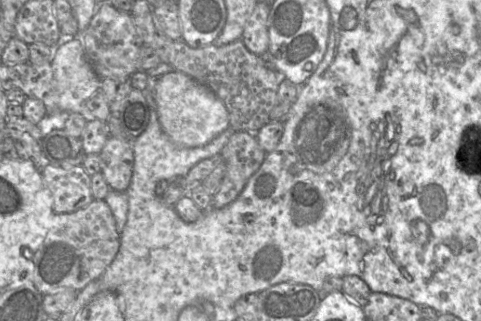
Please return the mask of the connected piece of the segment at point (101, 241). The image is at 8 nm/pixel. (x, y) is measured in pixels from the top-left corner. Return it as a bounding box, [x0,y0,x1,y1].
[32,199,120,295]

